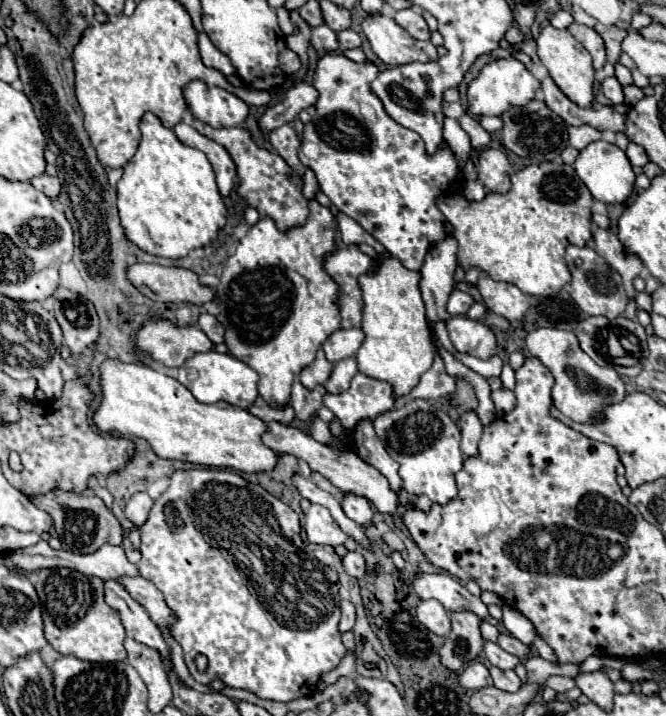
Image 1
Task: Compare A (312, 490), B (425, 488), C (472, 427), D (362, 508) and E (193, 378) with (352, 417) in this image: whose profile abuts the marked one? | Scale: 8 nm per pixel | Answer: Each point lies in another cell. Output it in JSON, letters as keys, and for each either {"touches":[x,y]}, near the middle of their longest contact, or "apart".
{"A":"apart","B":{"touches":[383,414]},"C":"apart","D":"apart","E":"apart"}

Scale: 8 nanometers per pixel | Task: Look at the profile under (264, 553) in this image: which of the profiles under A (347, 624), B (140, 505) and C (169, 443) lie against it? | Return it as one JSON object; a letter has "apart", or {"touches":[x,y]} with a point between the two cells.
{"A":{"touches":[339,618]},"B":{"touches":[148,515]},"C":{"touches":[222,468]}}

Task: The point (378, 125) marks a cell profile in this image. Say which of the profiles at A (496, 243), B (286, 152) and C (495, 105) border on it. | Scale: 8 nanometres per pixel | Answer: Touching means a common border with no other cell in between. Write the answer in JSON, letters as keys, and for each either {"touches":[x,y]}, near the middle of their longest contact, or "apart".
{"A":{"touches":[438,207]},"B":{"touches":[298,155]},"C":"apart"}

